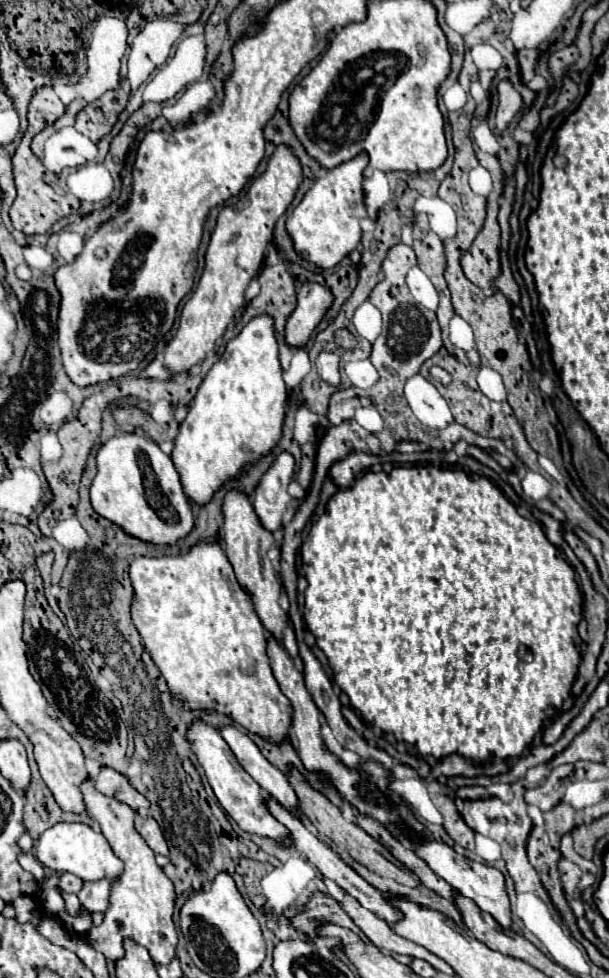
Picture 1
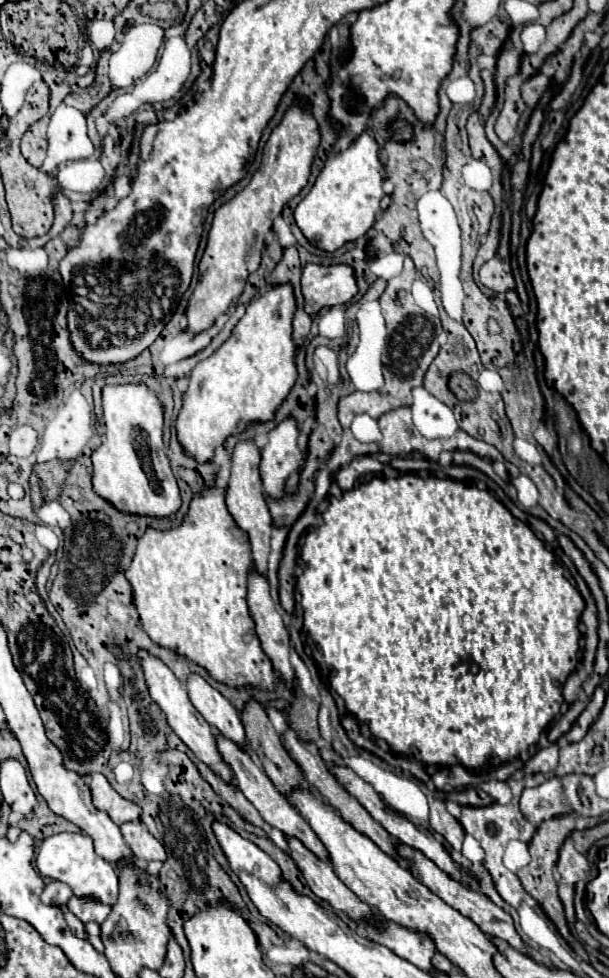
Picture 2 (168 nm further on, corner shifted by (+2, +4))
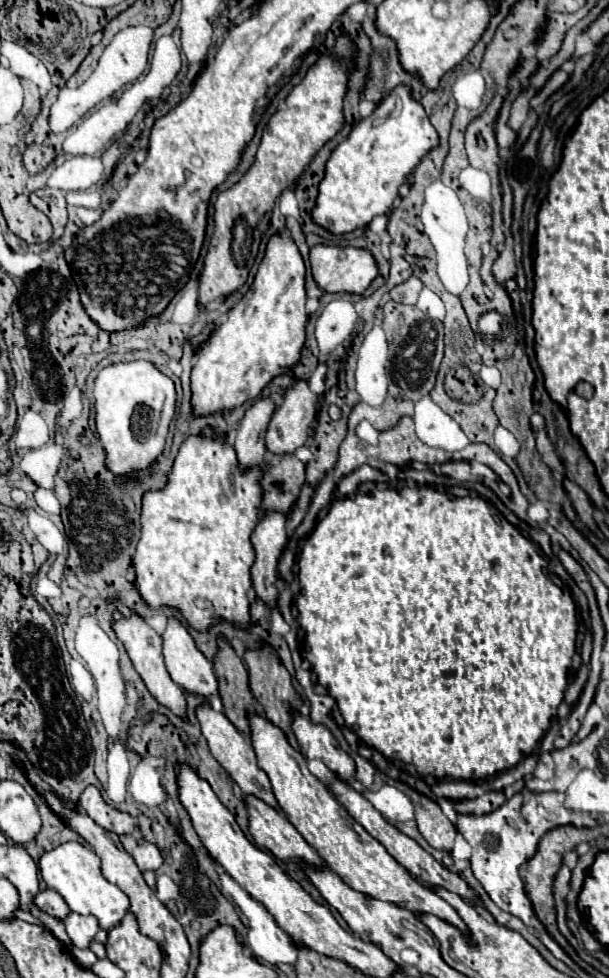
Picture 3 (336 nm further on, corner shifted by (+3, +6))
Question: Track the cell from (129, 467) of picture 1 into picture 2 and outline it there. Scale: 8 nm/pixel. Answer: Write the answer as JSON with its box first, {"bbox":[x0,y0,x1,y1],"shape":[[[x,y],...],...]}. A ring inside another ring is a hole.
{"bbox":[93,385,181,517],"shape":[[[117,385],[103,389],[103,419],[105,419],[105,435],[99,449],[93,451],[93,487],[101,499],[115,503],[119,511],[127,511],[131,515],[147,515],[147,517],[173,517],[181,507],[181,495],[177,487],[177,479],[171,471],[169,459],[165,455],[163,445],[163,407],[157,397],[145,385]]]}

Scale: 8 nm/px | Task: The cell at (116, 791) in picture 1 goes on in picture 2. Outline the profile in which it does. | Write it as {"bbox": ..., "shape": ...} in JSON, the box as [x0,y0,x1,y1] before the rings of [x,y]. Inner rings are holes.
{"bbox":[89,773,141,825],"shape":[[[95,773],[89,777],[89,787],[93,793],[93,803],[95,807],[99,807],[101,811],[105,811],[117,825],[125,823],[125,821],[137,821],[141,815],[141,807],[125,797],[121,797],[111,783],[107,781],[107,777],[103,773]]]}

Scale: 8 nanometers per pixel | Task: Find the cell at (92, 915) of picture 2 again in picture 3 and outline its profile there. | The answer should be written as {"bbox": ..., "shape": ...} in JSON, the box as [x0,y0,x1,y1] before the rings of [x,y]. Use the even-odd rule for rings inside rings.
{"bbox":[64,913,100,949],"shape":[[[70,913],[64,919],[64,927],[68,937],[72,939],[72,943],[80,949],[88,949],[90,943],[94,941],[94,935],[100,931],[98,921],[90,915],[78,915],[78,913]]]}

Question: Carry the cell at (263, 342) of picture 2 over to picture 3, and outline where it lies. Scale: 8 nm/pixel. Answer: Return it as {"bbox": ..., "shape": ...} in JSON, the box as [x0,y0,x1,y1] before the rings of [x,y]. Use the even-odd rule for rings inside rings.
{"bbox":[192,233,306,415],"shape":[[[276,233],[266,245],[264,259],[256,271],[254,283],[248,293],[228,311],[226,321],[222,321],[210,335],[208,343],[200,349],[198,361],[192,369],[192,405],[196,415],[208,415],[216,411],[228,411],[240,407],[242,403],[256,399],[260,391],[270,383],[272,377],[284,373],[288,367],[296,365],[300,359],[300,349],[306,341],[306,265],[304,259],[288,233]]]}

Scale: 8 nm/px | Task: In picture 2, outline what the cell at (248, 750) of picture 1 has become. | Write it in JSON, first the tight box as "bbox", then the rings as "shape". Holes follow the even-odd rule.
{"bbox":[187,675,249,751],"shape":[[[191,675],[187,687],[189,699],[193,707],[203,715],[203,719],[215,729],[219,729],[221,735],[227,735],[227,739],[239,743],[239,747],[249,751],[247,739],[243,739],[243,723],[239,719],[239,713],[231,707],[231,703],[199,675]]]}

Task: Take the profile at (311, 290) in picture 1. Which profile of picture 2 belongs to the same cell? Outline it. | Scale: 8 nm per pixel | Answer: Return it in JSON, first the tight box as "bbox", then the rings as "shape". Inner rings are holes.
{"bbox":[301,265,357,317],"shape":[[[305,265],[301,275],[305,313],[315,317],[323,307],[343,305],[357,295],[355,275],[349,265]]]}

